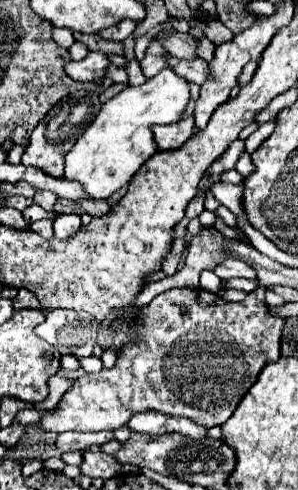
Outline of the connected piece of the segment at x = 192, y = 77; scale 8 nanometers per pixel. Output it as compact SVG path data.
M168 53L168 65L172 65L172 69L176 69L176 73L180 73L180 77L184 77L190 83L202 85L210 77L208 63L202 61L202 59L190 59L190 61L186 61L186 59L172 57Z

